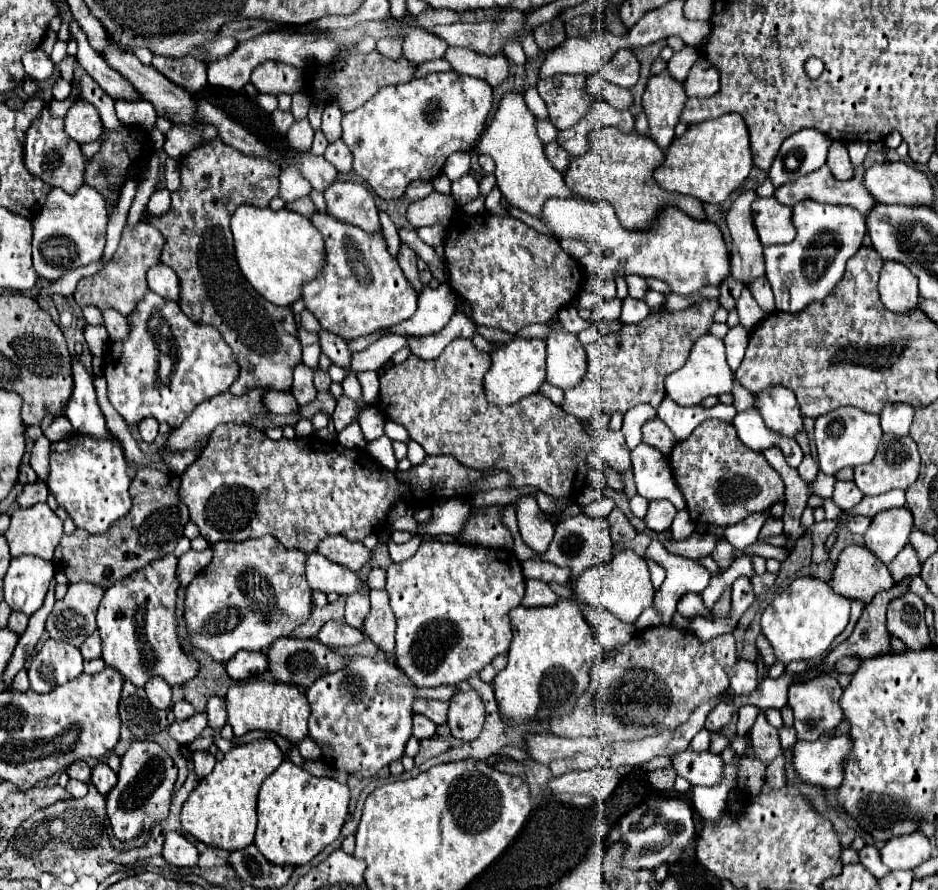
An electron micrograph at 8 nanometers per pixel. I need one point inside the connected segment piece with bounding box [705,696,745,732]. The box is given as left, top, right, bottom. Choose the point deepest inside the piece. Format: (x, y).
(720, 715)

